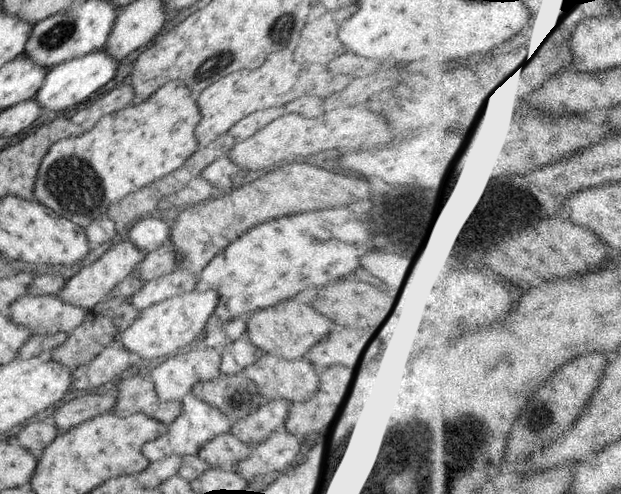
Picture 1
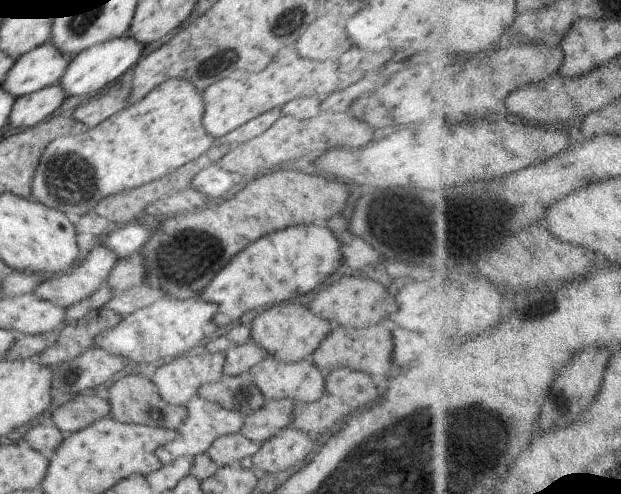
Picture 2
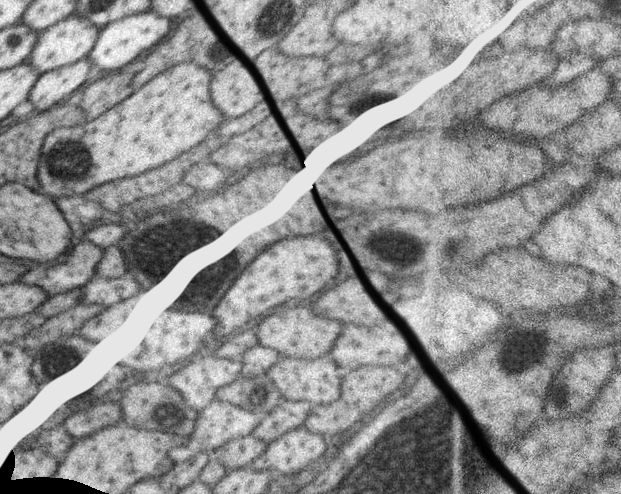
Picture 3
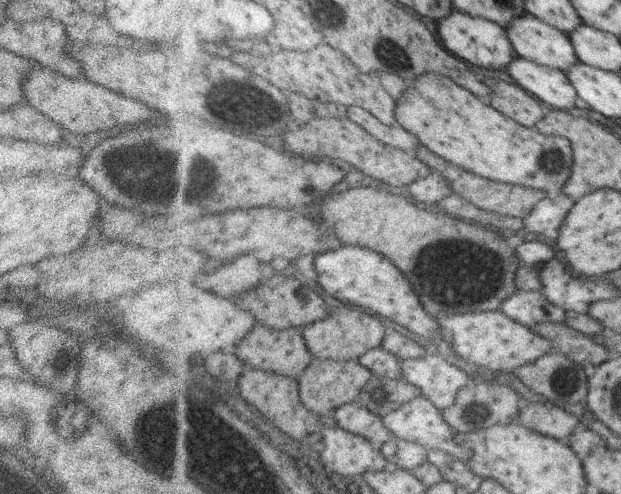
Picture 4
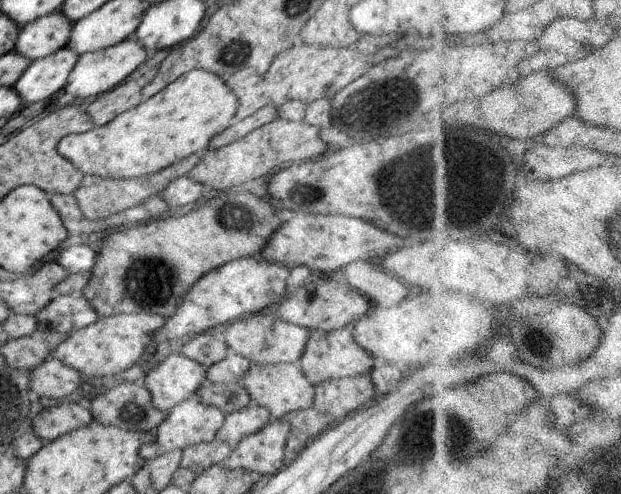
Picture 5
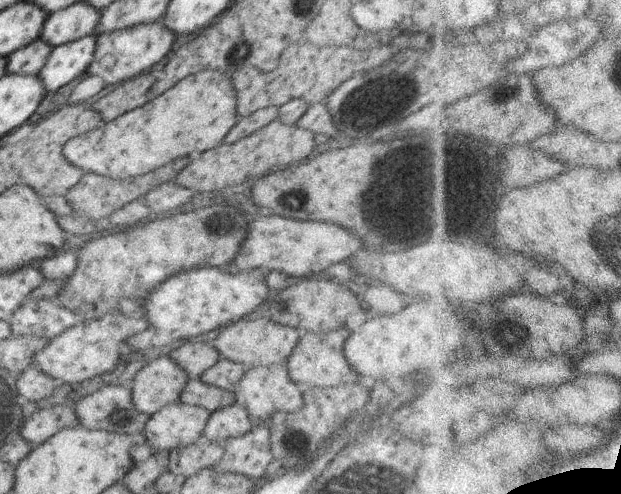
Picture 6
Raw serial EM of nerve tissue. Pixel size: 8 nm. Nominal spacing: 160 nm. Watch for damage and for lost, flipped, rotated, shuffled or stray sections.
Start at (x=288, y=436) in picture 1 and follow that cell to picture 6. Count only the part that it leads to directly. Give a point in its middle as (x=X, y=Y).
(x=249, y=455)

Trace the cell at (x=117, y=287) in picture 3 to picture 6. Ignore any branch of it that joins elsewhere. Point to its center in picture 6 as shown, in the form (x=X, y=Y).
(x=45, y=318)

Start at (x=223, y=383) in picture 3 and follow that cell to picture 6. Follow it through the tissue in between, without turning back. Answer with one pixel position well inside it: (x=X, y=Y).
(x=161, y=383)

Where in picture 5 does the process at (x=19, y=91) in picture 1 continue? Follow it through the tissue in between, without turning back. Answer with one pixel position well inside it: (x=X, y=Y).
(x=118, y=20)

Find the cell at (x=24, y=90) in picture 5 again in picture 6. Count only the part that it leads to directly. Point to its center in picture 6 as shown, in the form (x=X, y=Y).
(x=69, y=61)

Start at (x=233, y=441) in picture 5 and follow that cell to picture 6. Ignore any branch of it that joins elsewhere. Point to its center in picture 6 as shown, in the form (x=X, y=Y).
(x=232, y=422)

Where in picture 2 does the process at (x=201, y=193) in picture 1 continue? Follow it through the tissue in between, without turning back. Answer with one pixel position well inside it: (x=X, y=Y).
(x=164, y=207)

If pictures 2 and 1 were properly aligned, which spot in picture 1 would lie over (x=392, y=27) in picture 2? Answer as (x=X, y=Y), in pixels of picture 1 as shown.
(x=389, y=28)

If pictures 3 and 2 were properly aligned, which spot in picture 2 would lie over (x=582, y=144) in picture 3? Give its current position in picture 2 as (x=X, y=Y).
(x=587, y=135)

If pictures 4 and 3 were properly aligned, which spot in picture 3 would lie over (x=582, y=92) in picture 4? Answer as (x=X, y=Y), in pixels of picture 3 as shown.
(x=41, y=82)

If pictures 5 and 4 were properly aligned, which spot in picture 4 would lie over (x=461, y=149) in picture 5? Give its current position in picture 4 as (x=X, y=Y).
(x=159, y=149)

